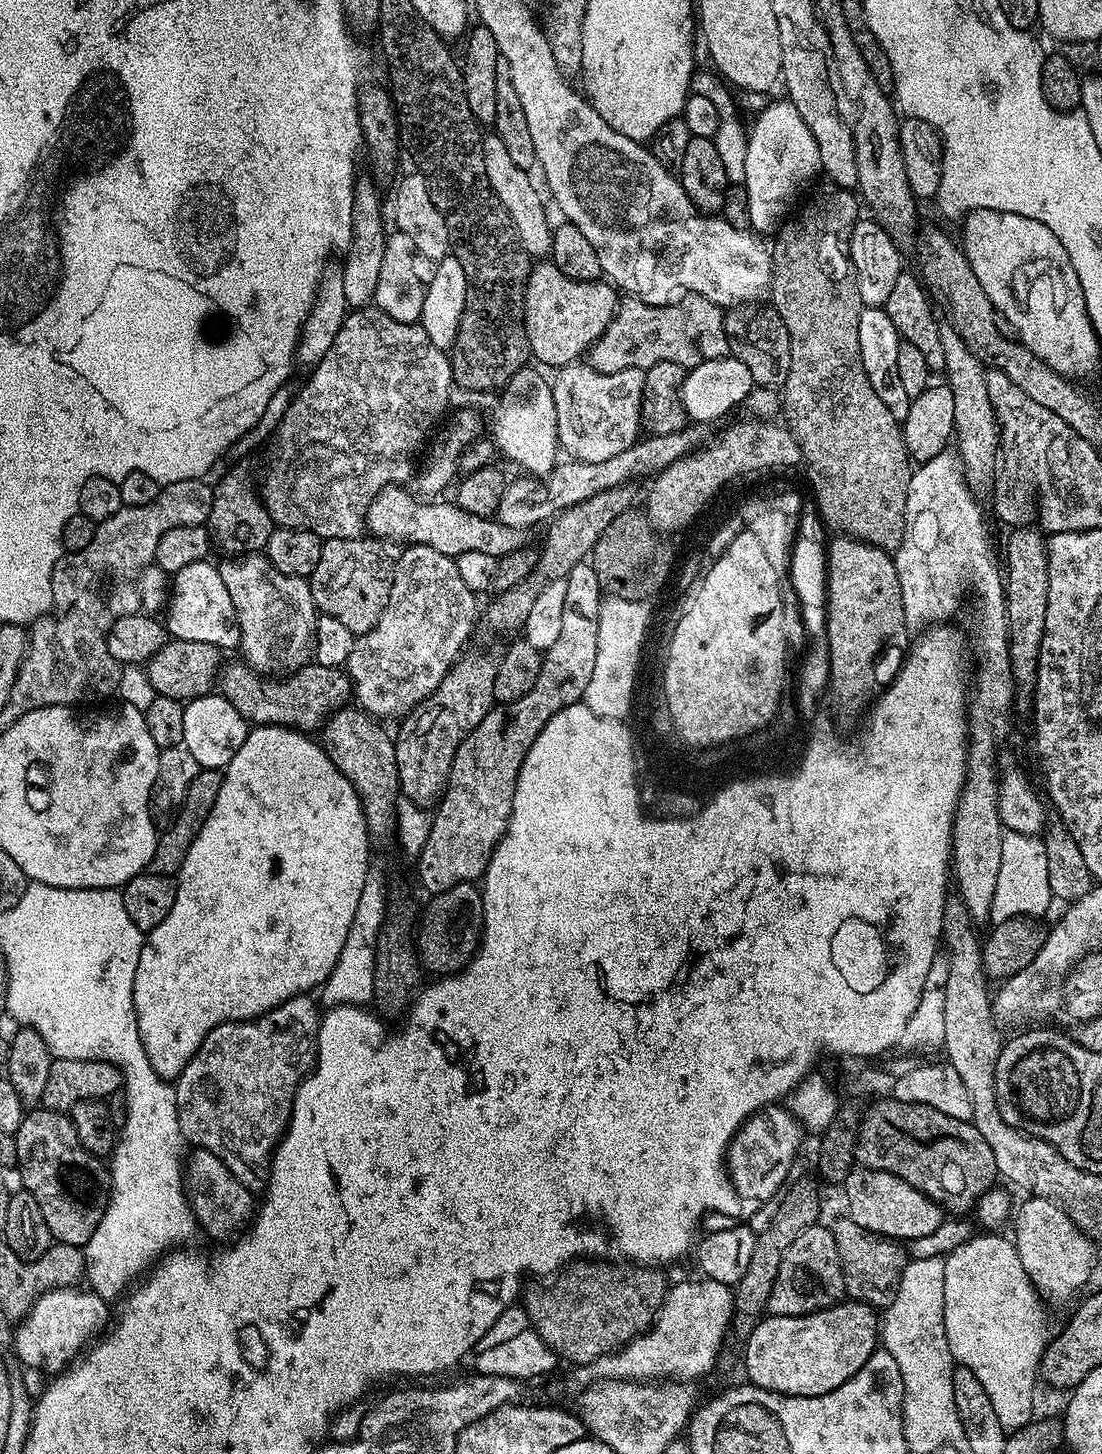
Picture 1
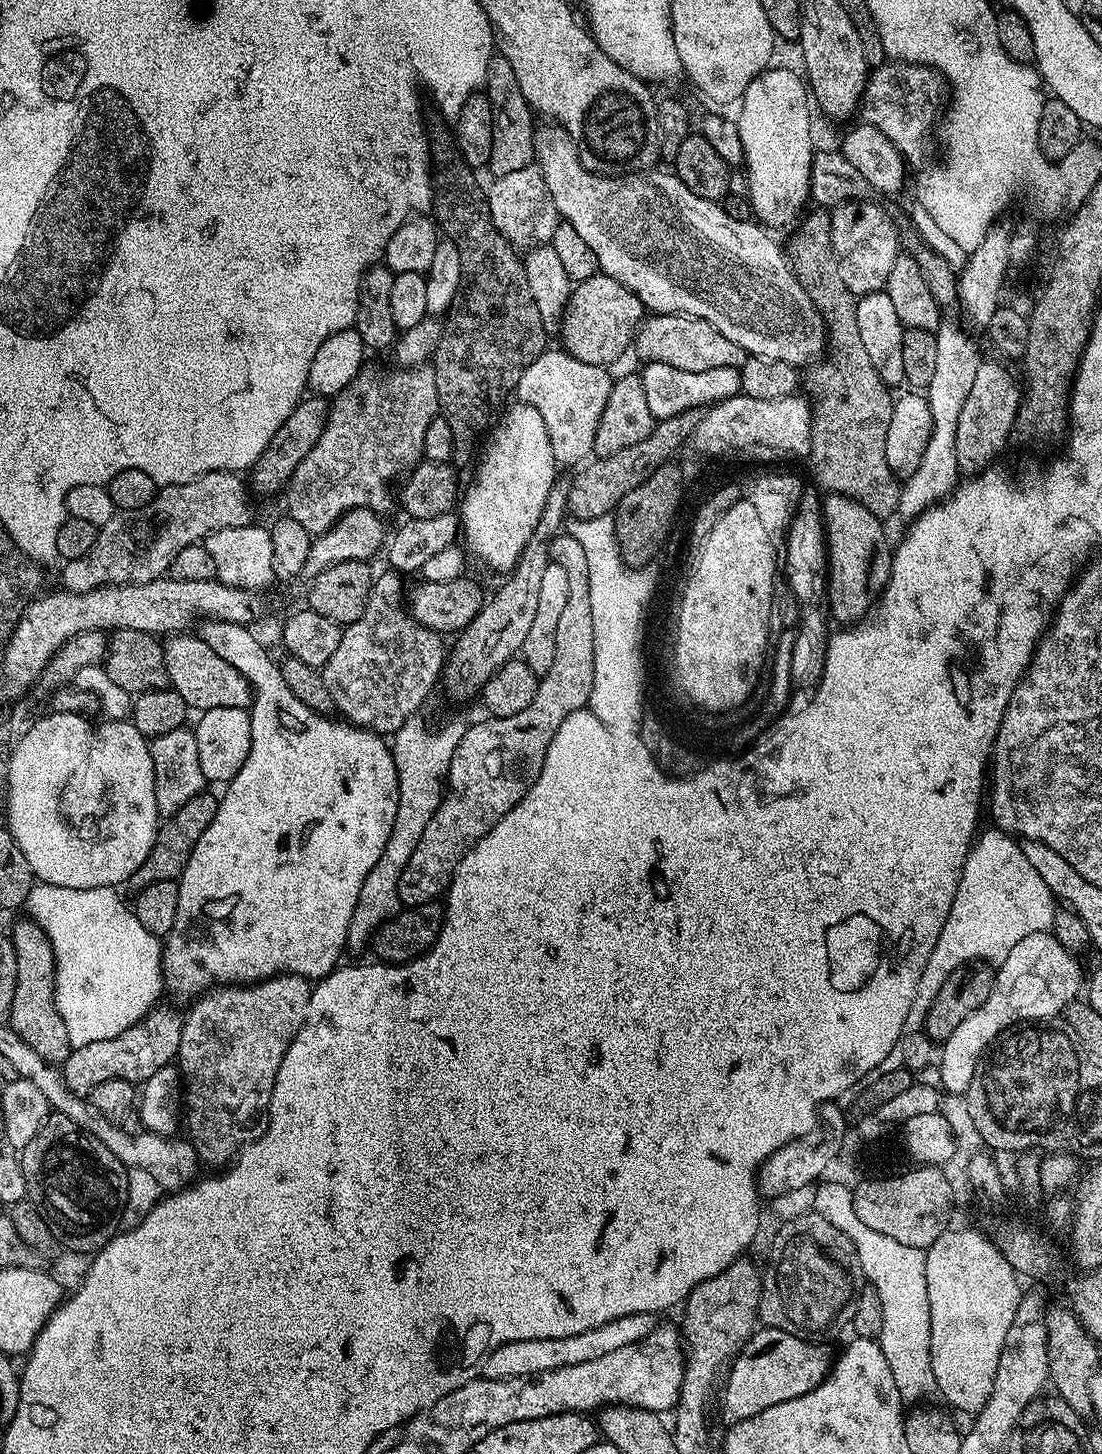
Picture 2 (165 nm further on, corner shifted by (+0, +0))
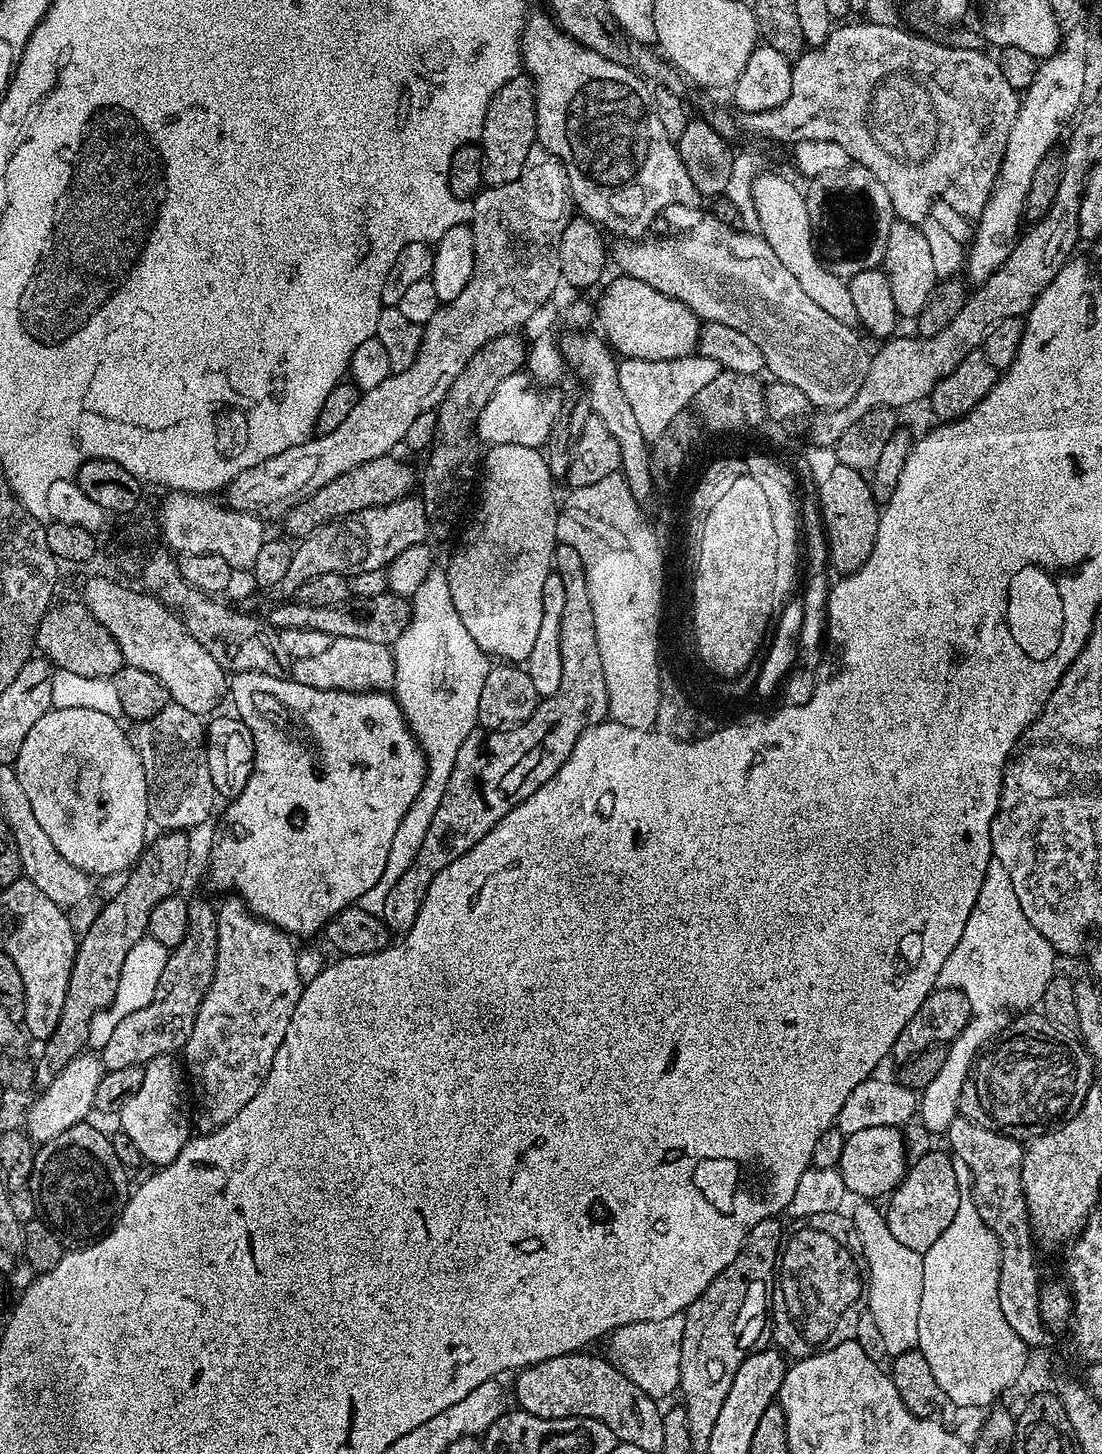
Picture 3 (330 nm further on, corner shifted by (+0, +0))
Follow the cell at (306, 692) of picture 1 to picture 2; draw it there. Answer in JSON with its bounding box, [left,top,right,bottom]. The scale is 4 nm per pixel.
[164,634,254,710]

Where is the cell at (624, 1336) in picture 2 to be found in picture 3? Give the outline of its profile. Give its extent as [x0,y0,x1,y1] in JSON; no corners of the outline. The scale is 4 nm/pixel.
[608,1313,685,1400]

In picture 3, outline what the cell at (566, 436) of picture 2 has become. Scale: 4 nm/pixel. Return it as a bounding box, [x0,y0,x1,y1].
[475,370,562,450]

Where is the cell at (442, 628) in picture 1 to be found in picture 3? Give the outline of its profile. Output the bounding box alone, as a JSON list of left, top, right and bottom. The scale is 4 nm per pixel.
[290,636,396,693]

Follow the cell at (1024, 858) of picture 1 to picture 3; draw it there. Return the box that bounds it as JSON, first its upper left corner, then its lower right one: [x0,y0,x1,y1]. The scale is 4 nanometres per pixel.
[938,862,1057,1014]

